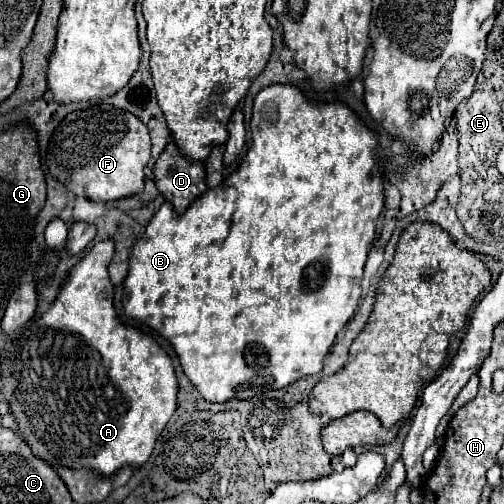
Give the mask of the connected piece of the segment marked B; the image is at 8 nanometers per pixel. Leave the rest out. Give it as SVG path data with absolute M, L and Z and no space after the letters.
M274 84L258 92L252 108L252 146L242 158L236 172L232 172L222 186L202 194L184 214L176 214L170 204L162 204L146 226L146 232L136 240L130 254L130 268L124 280L124 290L128 294L128 304L124 314L128 318L144 322L148 328L156 330L166 338L184 370L188 380L196 386L208 402L226 402L232 398L248 400L258 392L284 388L304 376L318 374L322 370L324 356L328 354L336 334L346 326L360 300L360 278L366 262L368 248L376 238L376 220L384 210L384 174L377 163L376 148L378 136L360 124L358 116L344 104L312 104L308 102L296 86Z

